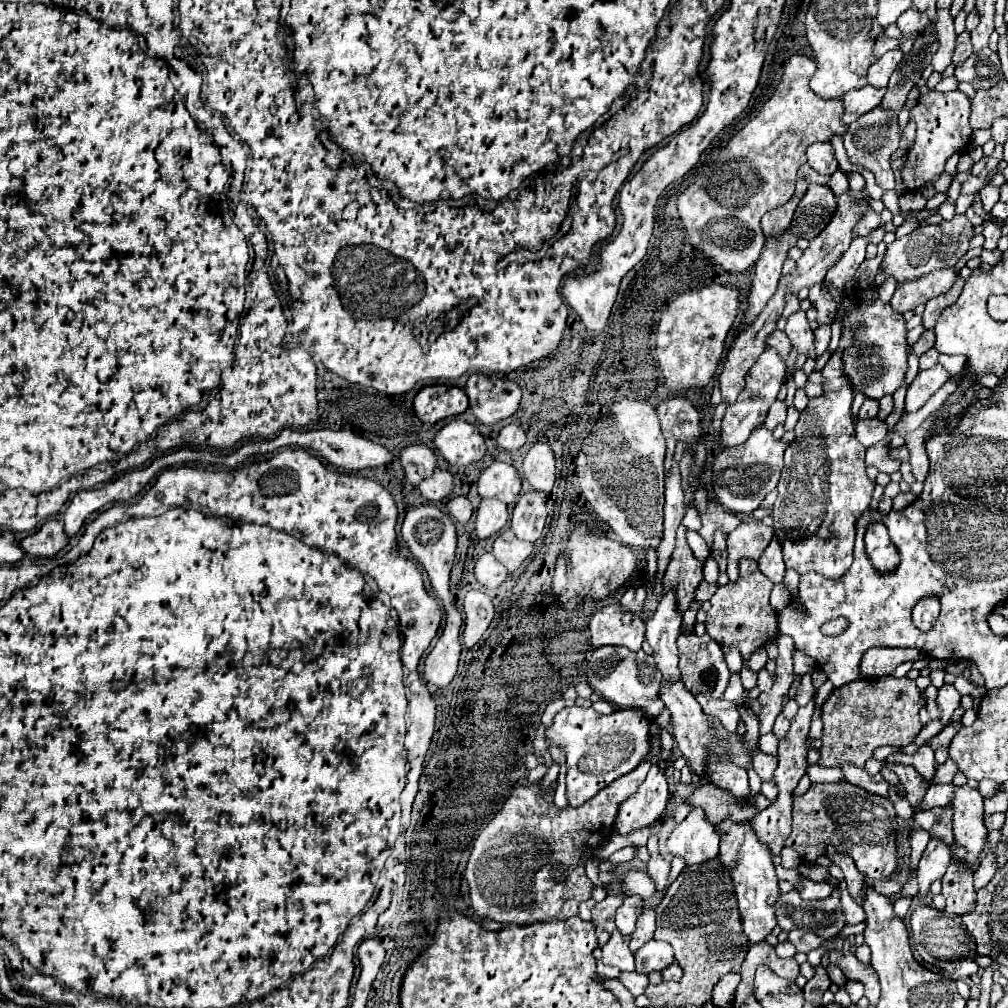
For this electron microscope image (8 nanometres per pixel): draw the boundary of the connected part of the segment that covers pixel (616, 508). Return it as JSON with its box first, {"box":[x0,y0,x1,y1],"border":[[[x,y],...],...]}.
{"box":[575,400,665,550],"border":[[[621,400],[611,406],[611,412],[603,416],[583,442],[583,448],[575,460],[575,472],[581,484],[581,494],[591,504],[591,510],[605,522],[617,540],[637,550],[657,550],[663,538],[663,458],[665,438],[661,434],[657,412],[649,402]]]}

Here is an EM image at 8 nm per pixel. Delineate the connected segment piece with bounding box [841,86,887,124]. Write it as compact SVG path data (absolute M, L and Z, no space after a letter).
M865 86L861 90L851 90L845 92L841 96L843 106L845 106L845 114L843 114L843 122L851 124L853 120L857 120L859 116L863 116L865 112L873 110L875 106L881 104L883 96L885 96L885 88L875 88L875 86Z

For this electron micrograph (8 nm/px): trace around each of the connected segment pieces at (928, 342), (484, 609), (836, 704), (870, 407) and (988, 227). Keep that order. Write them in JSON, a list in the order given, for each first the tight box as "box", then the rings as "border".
[{"box":[911,330,933,358],"border":[[[925,330],[925,332],[921,334],[921,338],[911,346],[911,352],[913,352],[917,358],[921,358],[929,348],[933,348],[933,330]]]},{"box":[463,590,493,648],"border":[[[471,590],[465,596],[463,602],[463,612],[465,612],[465,630],[463,630],[463,642],[467,648],[479,642],[483,632],[489,628],[493,620],[493,602],[491,598],[481,592],[481,590]]]},{"box":[819,676,927,768],"border":[[[903,676],[903,678],[877,678],[877,680],[857,680],[851,684],[845,684],[841,688],[835,688],[829,700],[823,704],[823,746],[819,750],[819,766],[831,766],[839,768],[843,764],[855,764],[859,768],[865,766],[865,762],[873,756],[875,748],[879,746],[907,746],[911,744],[917,734],[921,732],[919,722],[919,710],[927,704],[925,692],[917,688],[915,680]]]},{"box":[859,400,879,418],"border":[[[865,400],[859,410],[859,418],[877,418],[877,410],[879,410],[877,400]]]},{"box":[983,222,1001,250],"border":[[[983,222],[983,236],[985,236],[985,244],[983,244],[983,248],[985,250],[995,250],[997,248],[997,242],[999,242],[999,238],[1001,238],[1001,228],[999,226],[995,226],[995,224],[991,224],[991,222]]]}]

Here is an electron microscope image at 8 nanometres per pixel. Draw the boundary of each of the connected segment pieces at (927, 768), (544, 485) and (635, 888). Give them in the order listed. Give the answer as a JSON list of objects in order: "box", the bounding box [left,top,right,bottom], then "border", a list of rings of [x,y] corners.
[{"box":[913,744,937,784],"border":[[[923,744],[917,754],[913,754],[913,768],[931,784],[933,784],[933,778],[935,778],[935,770],[937,770],[937,764],[935,764],[935,758],[933,758],[933,750]]]},{"box":[523,442,557,492],"border":[[[537,442],[527,452],[527,456],[523,460],[523,474],[535,490],[551,492],[551,488],[555,484],[557,468],[555,468],[555,456],[553,456],[553,450],[549,448],[549,444]]]},{"box":[621,870,655,900],"border":[[[633,870],[633,872],[629,872],[625,876],[625,880],[621,884],[623,884],[623,890],[625,890],[627,896],[637,894],[637,896],[641,896],[645,900],[645,898],[651,898],[655,894],[655,884],[653,884],[653,880],[649,878],[647,872]]]}]

